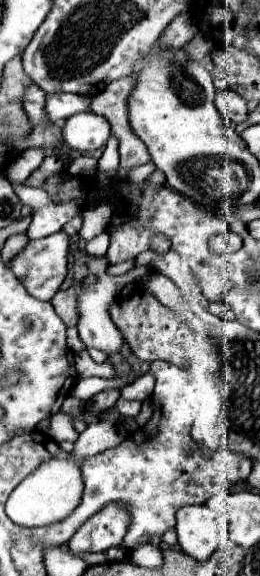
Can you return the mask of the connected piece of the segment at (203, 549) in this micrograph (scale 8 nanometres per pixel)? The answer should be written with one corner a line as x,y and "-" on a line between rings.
204,504
182,506
176,512
176,530
182,552
186,552
196,560
210,558
218,546
216,542
218,518

